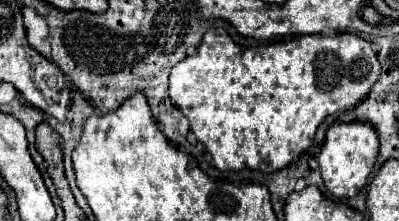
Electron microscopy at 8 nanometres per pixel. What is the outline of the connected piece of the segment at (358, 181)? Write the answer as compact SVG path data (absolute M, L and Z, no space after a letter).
M363 122L333 124L327 130L325 142L319 152L319 170L321 170L327 190L339 198L343 196L349 198L349 196L359 194L359 190L369 180L369 174L377 160L377 152L379 152L379 138L371 124L363 124Z

